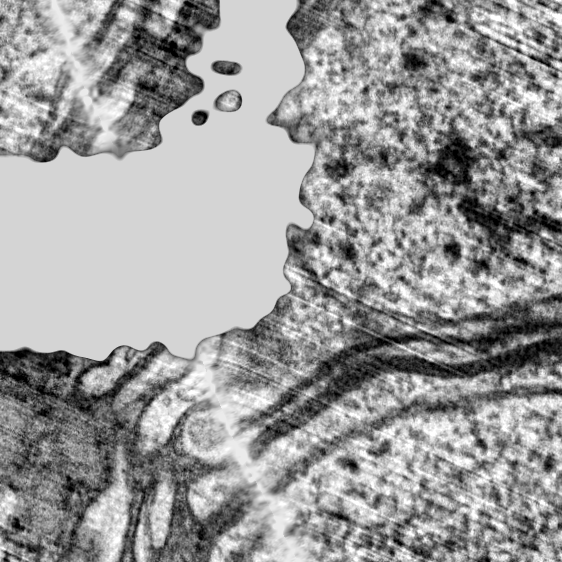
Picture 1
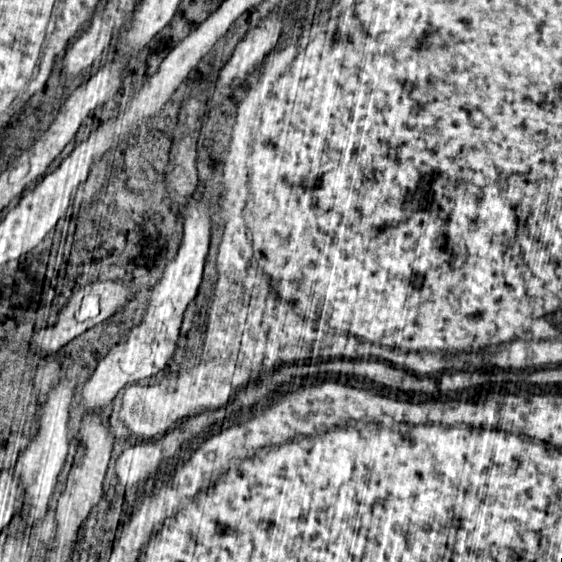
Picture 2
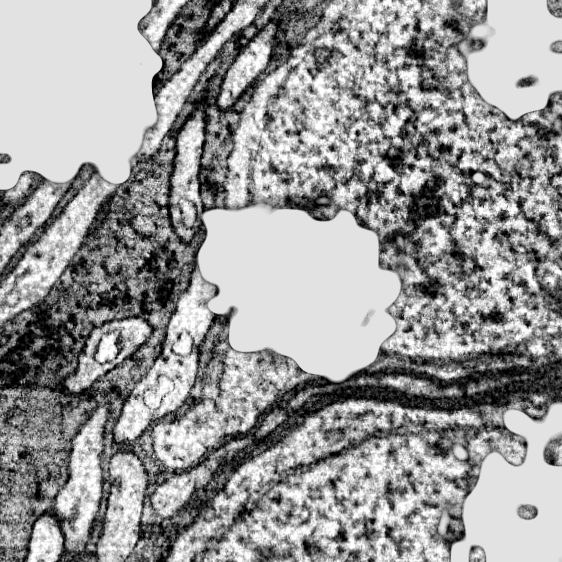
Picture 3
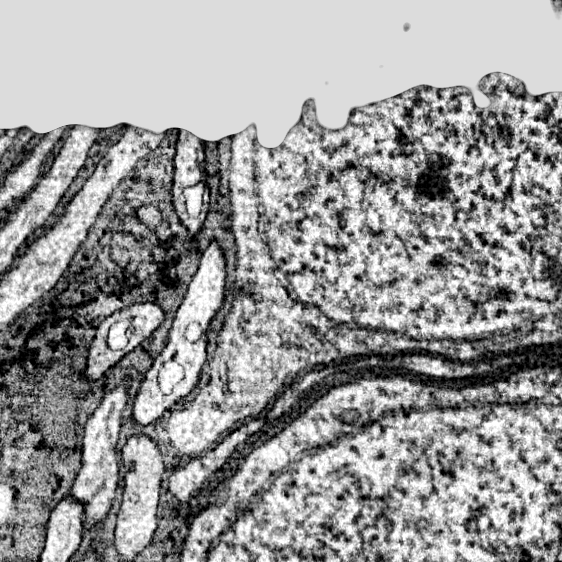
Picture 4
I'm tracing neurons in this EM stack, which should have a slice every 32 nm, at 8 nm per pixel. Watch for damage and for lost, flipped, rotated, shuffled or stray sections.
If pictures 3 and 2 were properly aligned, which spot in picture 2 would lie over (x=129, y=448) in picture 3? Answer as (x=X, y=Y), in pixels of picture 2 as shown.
(x=100, y=408)

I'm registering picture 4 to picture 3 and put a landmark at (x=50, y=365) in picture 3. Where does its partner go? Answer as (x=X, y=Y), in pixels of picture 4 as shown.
(x=62, y=356)

